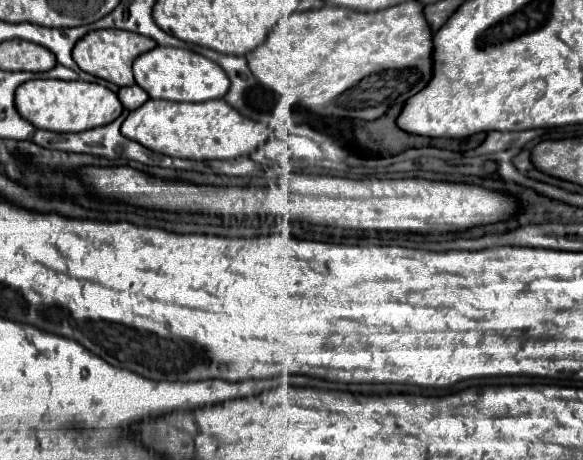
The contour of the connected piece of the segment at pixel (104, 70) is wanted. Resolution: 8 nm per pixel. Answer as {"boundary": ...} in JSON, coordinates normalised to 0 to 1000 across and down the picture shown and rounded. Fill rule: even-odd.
{"boundary":[[[163,65],[146,74],[129,100],[125,100],[125,130],[132,135],[132,143],[166,170],[177,170],[184,178],[194,178],[201,187],[225,187],[232,183],[228,174],[228,157],[225,157],[225,139],[228,130],[252,113],[262,109],[269,96],[259,91],[259,83],[245,83],[232,70],[214,70],[214,65]]]}

